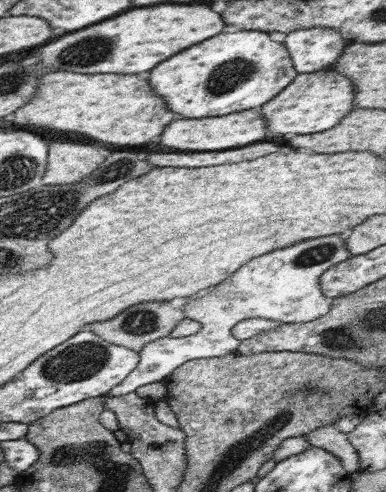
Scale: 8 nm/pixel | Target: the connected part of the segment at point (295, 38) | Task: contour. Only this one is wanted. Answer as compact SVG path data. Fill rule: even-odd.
M300 28L288 32L283 45L292 55L298 73L314 73L330 68L350 45L336 28Z

